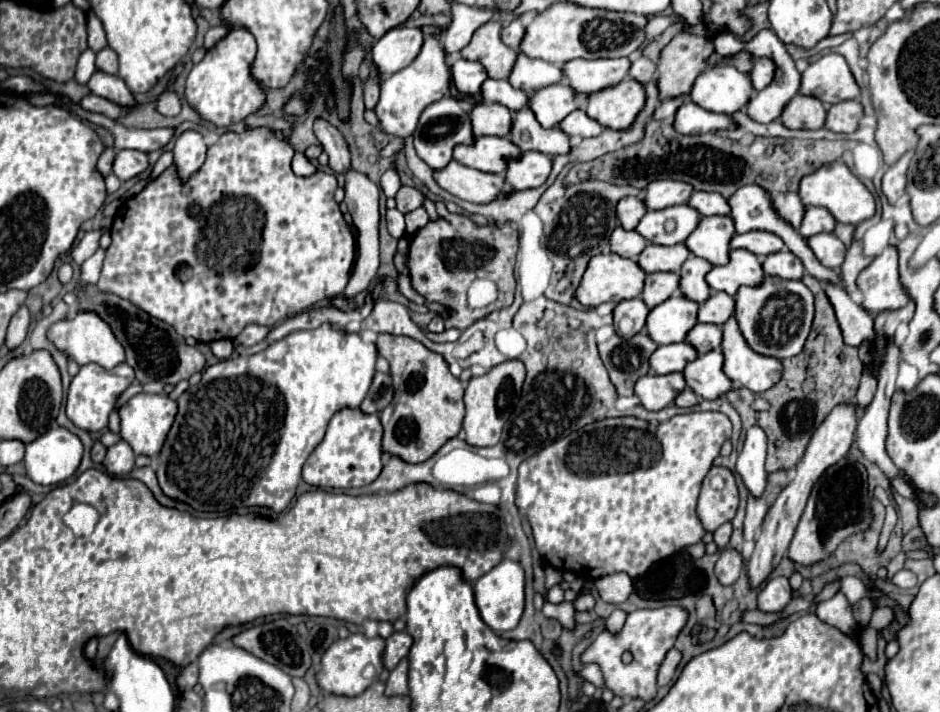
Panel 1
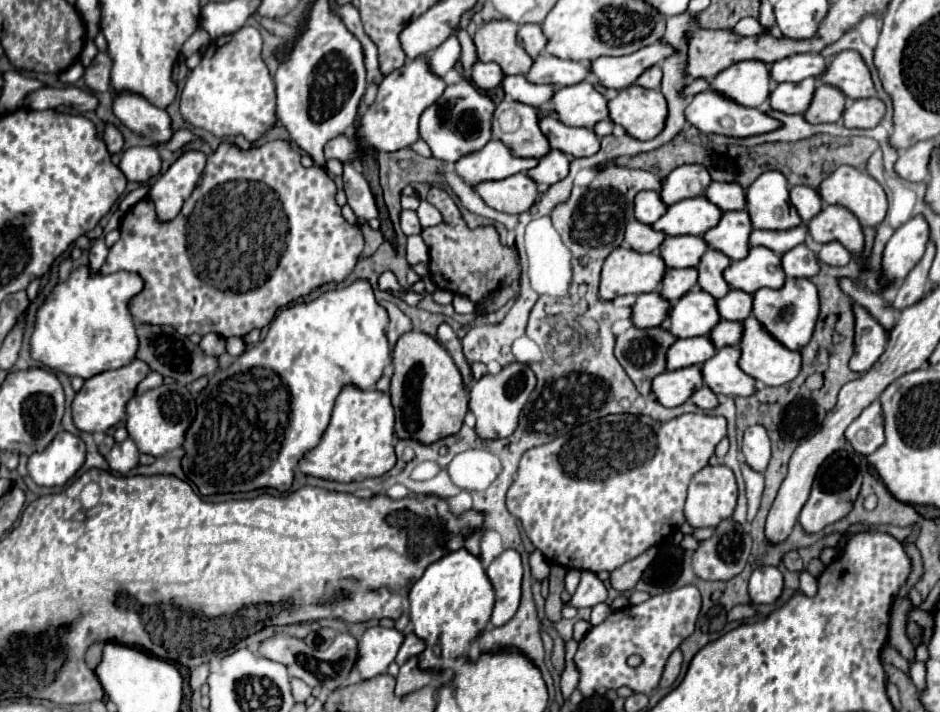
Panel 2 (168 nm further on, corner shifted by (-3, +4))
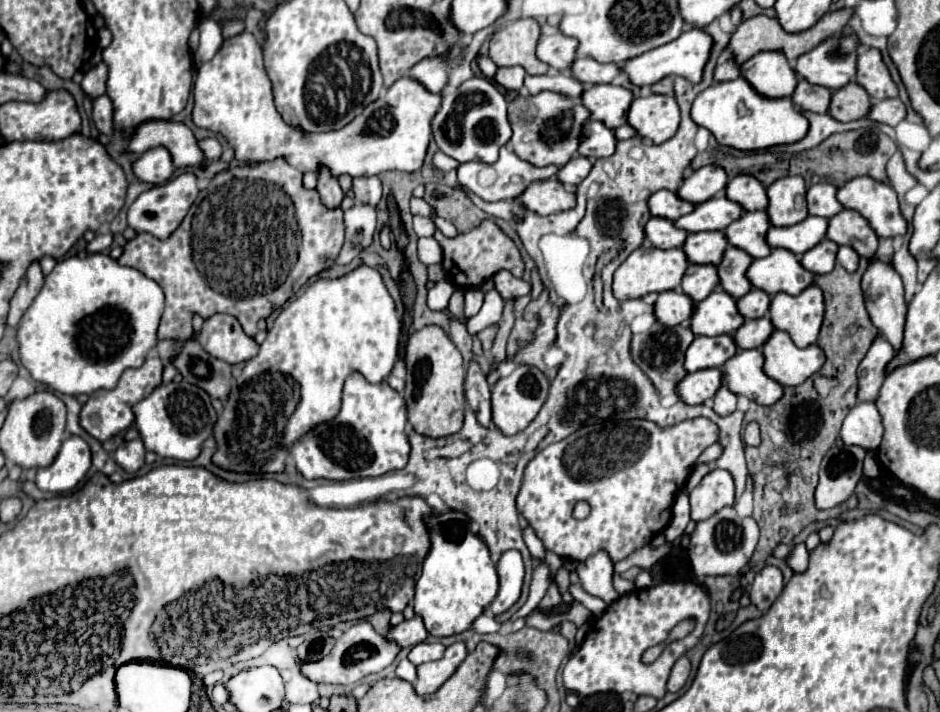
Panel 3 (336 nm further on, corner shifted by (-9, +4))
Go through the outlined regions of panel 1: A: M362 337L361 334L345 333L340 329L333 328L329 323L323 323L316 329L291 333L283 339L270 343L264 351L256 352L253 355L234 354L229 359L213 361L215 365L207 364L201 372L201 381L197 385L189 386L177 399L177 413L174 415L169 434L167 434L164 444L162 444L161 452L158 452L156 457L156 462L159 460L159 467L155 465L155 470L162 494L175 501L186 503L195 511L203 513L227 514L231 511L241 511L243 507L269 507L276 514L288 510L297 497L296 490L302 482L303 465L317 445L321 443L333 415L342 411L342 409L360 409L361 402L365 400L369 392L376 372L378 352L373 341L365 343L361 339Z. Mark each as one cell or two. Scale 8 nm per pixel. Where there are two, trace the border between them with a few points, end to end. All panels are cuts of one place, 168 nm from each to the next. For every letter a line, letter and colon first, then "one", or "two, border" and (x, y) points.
A: one

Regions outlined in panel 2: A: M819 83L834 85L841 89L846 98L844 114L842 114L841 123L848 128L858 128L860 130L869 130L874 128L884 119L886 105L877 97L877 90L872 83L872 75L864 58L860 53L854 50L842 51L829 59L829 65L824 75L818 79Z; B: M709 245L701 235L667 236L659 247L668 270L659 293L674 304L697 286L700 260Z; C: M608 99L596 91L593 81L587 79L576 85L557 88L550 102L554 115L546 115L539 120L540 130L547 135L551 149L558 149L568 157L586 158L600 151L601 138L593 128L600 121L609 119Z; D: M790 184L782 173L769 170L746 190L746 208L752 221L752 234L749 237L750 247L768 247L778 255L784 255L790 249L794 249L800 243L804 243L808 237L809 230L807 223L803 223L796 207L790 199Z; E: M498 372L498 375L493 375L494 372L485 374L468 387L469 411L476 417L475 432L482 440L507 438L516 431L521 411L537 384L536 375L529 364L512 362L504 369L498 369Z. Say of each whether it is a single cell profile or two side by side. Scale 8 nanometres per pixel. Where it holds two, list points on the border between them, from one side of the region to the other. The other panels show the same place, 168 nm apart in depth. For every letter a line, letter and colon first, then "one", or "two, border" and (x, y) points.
A: two, border (877, 97), (862, 98), (848, 100)
B: two, border (668, 268), (690, 266), (696, 268)
C: two, border (554, 115), (570, 126), (583, 126), (592, 129)
D: two, border (801, 222), (787, 229), (753, 229)
E: one

